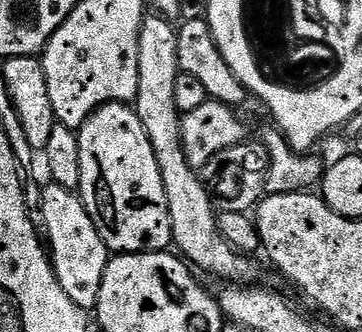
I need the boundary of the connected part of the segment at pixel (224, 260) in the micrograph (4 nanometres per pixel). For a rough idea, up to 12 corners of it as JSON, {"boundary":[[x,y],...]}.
{"boundary":[[169,19],[140,25],[136,115],[166,188],[175,249],[228,284],[253,259],[220,234],[186,160],[174,104],[182,72]]}

